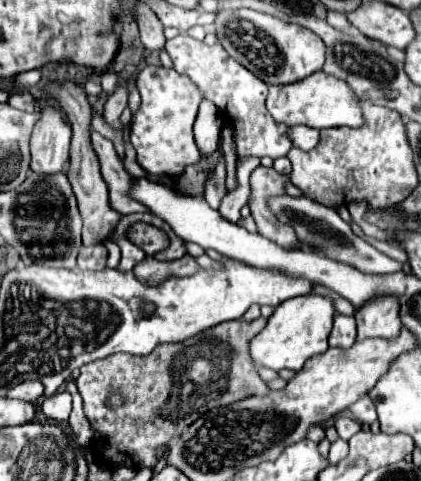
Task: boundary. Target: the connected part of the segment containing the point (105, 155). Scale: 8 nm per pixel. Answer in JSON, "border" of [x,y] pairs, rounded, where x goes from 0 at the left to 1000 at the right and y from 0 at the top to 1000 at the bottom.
{"border":[[[223,268],[214,277],[214,289],[219,289],[219,306],[223,306],[233,335],[238,335],[242,368],[261,393],[261,430],[290,447],[361,443],[356,435],[347,435],[347,426],[337,426],[309,410],[309,397],[314,397],[323,372],[295,351],[290,335],[280,331],[280,322],[271,314],[271,297],[261,289],[242,285]]]}

